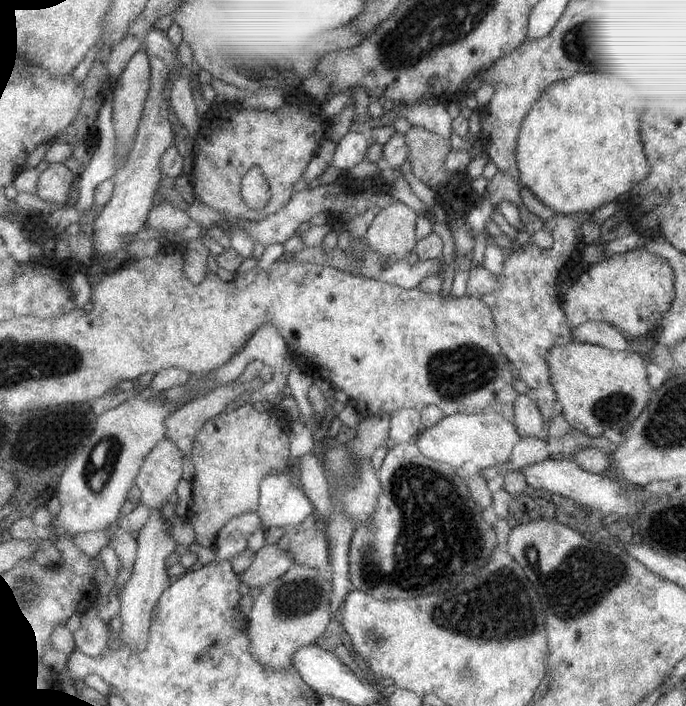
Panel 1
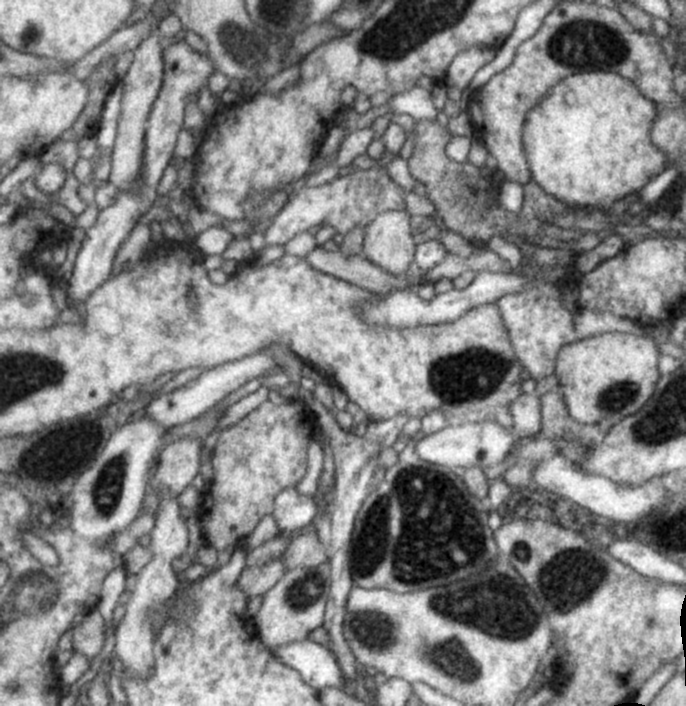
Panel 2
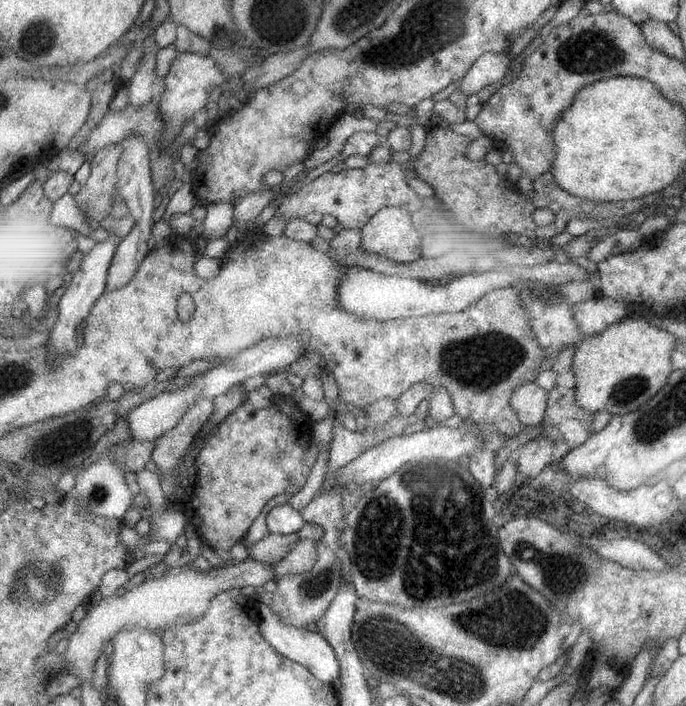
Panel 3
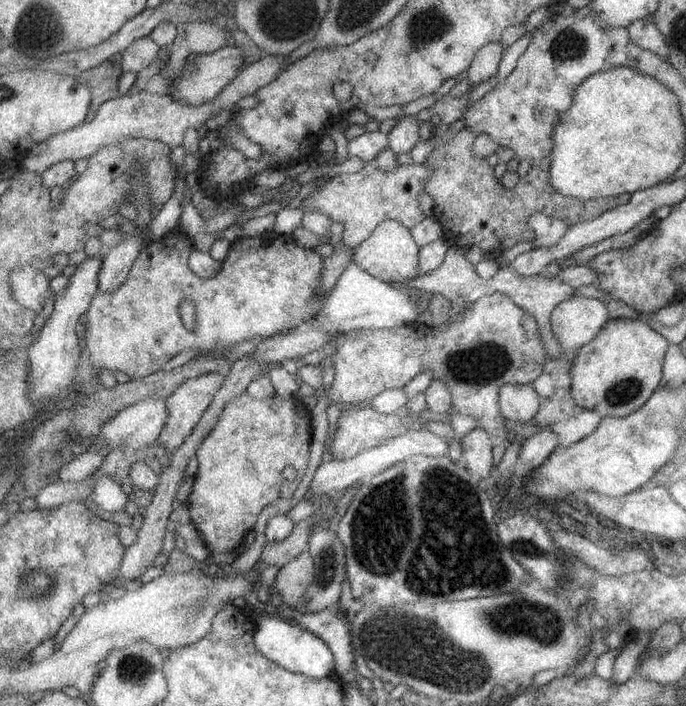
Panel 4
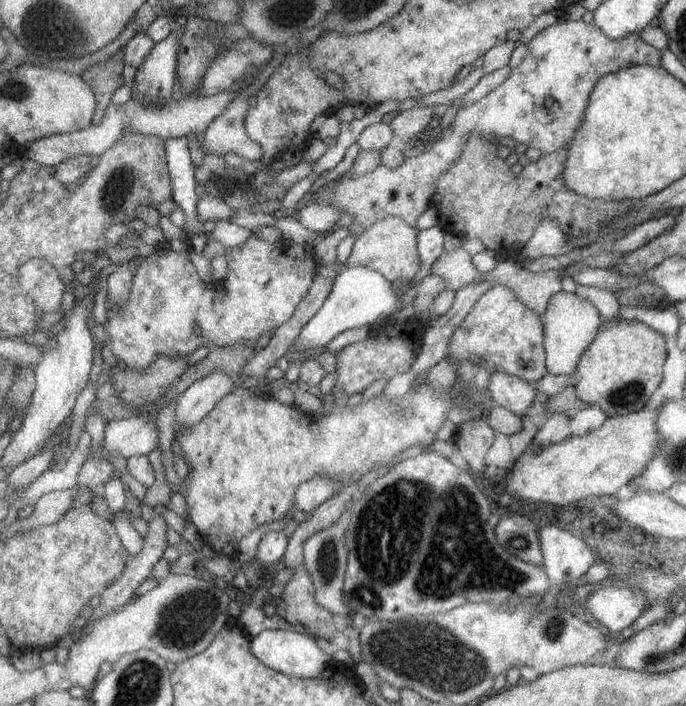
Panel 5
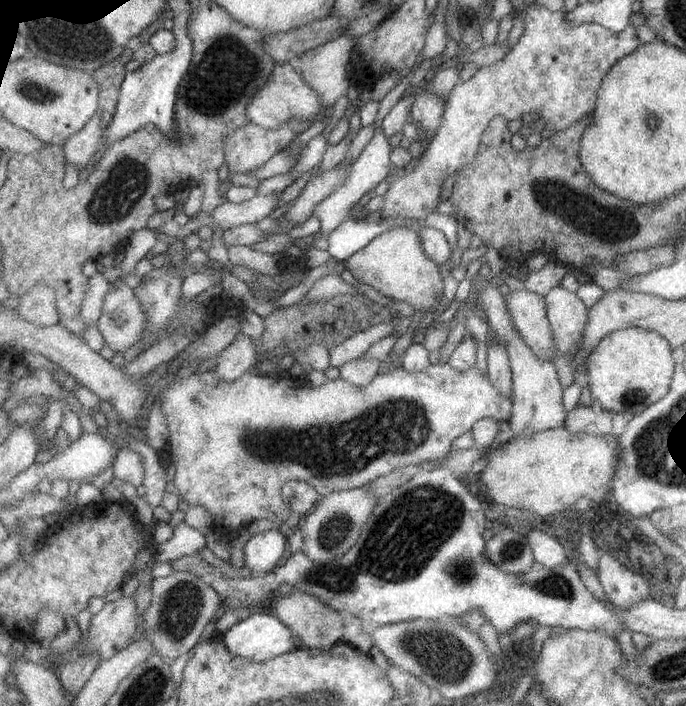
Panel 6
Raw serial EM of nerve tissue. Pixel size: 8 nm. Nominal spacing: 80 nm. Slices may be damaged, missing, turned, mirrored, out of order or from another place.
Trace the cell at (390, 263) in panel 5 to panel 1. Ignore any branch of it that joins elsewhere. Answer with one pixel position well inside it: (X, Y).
(393, 233)

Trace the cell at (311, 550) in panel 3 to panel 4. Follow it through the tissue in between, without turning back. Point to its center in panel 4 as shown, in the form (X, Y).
(293, 581)

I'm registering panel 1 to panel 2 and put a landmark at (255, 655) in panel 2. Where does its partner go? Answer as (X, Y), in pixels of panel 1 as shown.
(257, 650)

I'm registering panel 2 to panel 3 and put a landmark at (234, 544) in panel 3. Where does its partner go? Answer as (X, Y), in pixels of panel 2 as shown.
(241, 546)

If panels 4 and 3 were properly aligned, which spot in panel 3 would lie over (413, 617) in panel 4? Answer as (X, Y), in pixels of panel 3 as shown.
(415, 625)

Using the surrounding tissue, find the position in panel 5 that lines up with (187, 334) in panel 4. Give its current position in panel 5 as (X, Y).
(191, 339)

